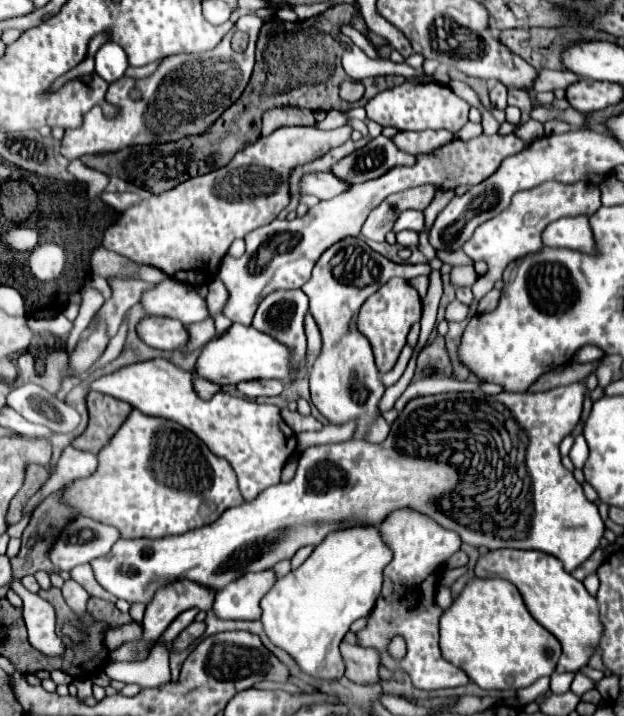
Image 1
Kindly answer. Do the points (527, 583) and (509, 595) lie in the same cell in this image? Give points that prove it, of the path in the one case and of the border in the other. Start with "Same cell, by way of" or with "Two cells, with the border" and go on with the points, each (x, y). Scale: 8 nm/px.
Two cells, with the border (476, 577), (482, 579), (502, 578), (512, 582), (519, 589), (521, 596), (523, 596), (531, 616), (536, 618), (539, 624), (551, 633)

